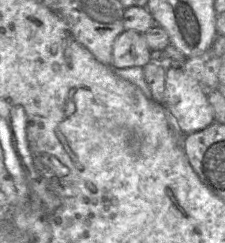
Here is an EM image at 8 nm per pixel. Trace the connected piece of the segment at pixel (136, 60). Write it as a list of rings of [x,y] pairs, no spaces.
[[[124,30],[114,41],[109,66],[113,69],[143,67],[150,62],[150,52],[143,33]]]

